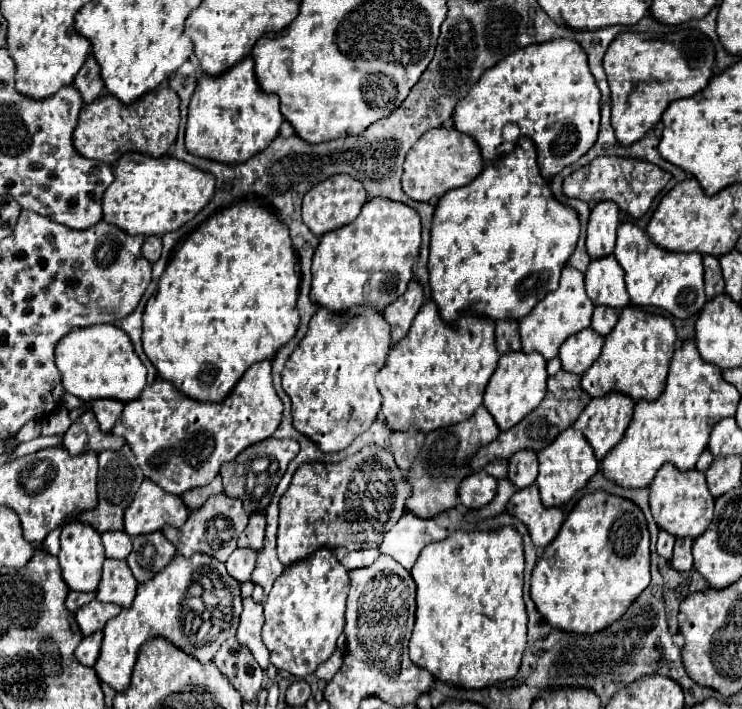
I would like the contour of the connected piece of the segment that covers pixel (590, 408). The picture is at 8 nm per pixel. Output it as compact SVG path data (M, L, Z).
M619 391L607 393L603 397L591 399L585 411L573 423L579 431L583 431L585 439L591 443L595 457L601 461L609 449L621 441L627 423L631 421L635 401Z

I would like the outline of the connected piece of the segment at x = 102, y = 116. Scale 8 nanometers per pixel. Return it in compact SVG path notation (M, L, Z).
M171 87L153 89L129 105L107 93L81 109L79 125L73 135L73 145L83 157L113 165L125 151L139 151L151 157L165 155L171 143L177 139L177 129L179 95Z

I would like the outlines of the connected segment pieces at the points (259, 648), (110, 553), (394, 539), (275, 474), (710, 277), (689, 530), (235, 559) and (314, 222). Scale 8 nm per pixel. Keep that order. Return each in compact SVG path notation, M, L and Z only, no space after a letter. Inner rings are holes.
M251 597L243 599L243 613L237 631L237 641L251 649L257 663L267 669L269 665L269 651L261 641L261 627L263 627L263 605L255 603Z
M105 531L101 535L103 545L105 545L105 555L107 557L117 557L125 559L131 551L131 535L125 531Z
M405 511L403 517L383 535L383 543L379 545L379 549L381 549L383 555L391 555L391 557L393 557L395 561L399 561L407 571L411 571L411 567L413 567L417 555L421 553L421 549L423 549L425 545L433 543L433 541L445 539L447 535L449 535L449 531L447 531L445 527L439 527L439 525L435 523L435 519L421 519L421 517L417 517L415 513Z
M269 437L261 443L251 445L249 449L241 451L241 455L237 455L233 461L227 461L221 465L221 477L223 477L225 493L239 497L245 503L245 509L249 513L265 511L267 505L271 503L271 495L273 495L279 479L287 471L287 465L297 455L297 451L299 451L299 443L293 439Z
M713 255L703 257L703 267L705 267L705 293L707 299L713 299L715 295L725 293L725 283L719 267L719 259Z
M665 463L655 479L649 485L651 497L651 513L657 521L657 525L665 531L669 531L675 537L697 537L701 535L707 525L711 523L713 517L713 495L709 493L707 481L705 481L705 473L697 471L697 469L689 469L689 471L679 471L673 463Z
M239 547L229 555L225 565L227 565L229 575L233 575L233 579L243 583L243 581L251 579L251 573L255 569L255 561L257 561L257 551L249 549L249 547Z
M343 173L331 175L329 179L317 183L315 187L311 187L305 193L305 197L303 197L303 223L315 235L321 237L323 233L327 233L331 229L337 229L341 225L351 223L359 215L365 201L367 201L367 193L365 193L365 187L359 179L355 179L351 175L343 175Z

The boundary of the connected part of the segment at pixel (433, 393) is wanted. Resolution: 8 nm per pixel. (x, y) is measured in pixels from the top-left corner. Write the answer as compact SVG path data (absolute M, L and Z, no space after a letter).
M427 301L413 319L409 335L391 347L383 369L377 373L377 389L383 395L381 415L385 417L385 423L393 431L419 429L429 433L437 427L469 419L469 415L473 415L473 411L477 411L477 407L483 403L483 391L489 377L493 375L493 367L497 367L497 359L499 351L495 347L493 319L481 315L465 315L449 325L441 319L437 305Z

